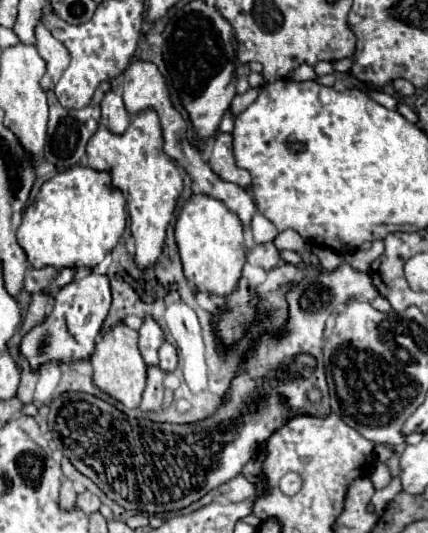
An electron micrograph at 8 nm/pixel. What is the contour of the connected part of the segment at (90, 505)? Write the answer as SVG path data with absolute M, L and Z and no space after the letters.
M84 491L76 499L76 507L80 507L84 513L90 515L90 513L94 513L94 511L100 509L100 499L96 495L92 495L90 491Z

